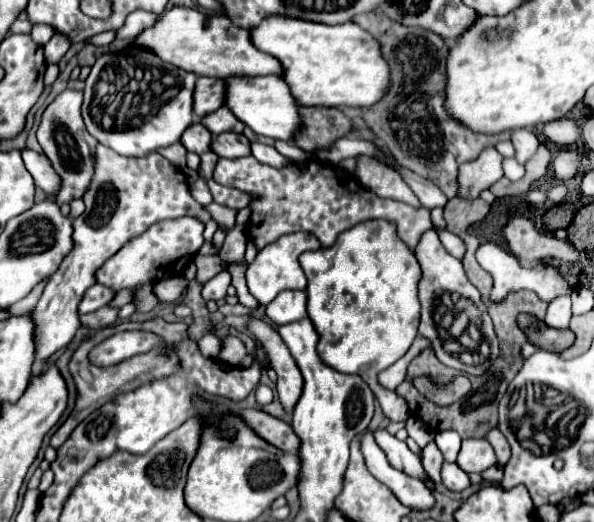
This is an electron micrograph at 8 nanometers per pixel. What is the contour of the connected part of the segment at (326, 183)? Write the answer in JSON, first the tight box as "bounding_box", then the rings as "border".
{"bounding_box":[213,156,433,250],"border":[[[255,156],[235,160],[219,158],[213,180],[217,184],[233,186],[253,196],[249,204],[251,218],[247,222],[247,238],[255,244],[257,250],[269,246],[271,240],[277,240],[283,234],[293,234],[299,230],[315,234],[321,246],[329,248],[335,244],[337,236],[343,230],[375,218],[393,222],[397,226],[397,236],[413,250],[419,242],[419,236],[427,228],[433,228],[427,208],[413,208],[405,202],[381,198],[371,190],[365,190],[351,172],[343,170],[341,166],[327,164],[319,158],[301,162],[289,160],[283,168],[261,164],[259,160],[255,160]]]}

